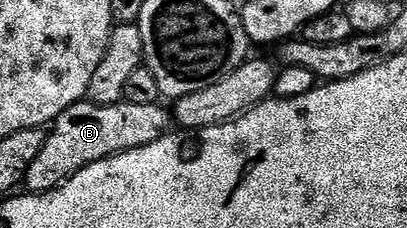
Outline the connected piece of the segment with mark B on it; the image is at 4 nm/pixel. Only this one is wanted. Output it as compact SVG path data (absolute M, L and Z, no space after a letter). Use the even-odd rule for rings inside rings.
M85 100L66 108L66 112L51 123L42 152L38 152L34 164L30 164L23 185L31 193L44 194L55 186L63 186L67 178L73 178L79 170L98 160L154 144L154 140L163 138L174 126L173 115L169 111L167 114L162 107L160 104L130 104L126 101L103 106Z

